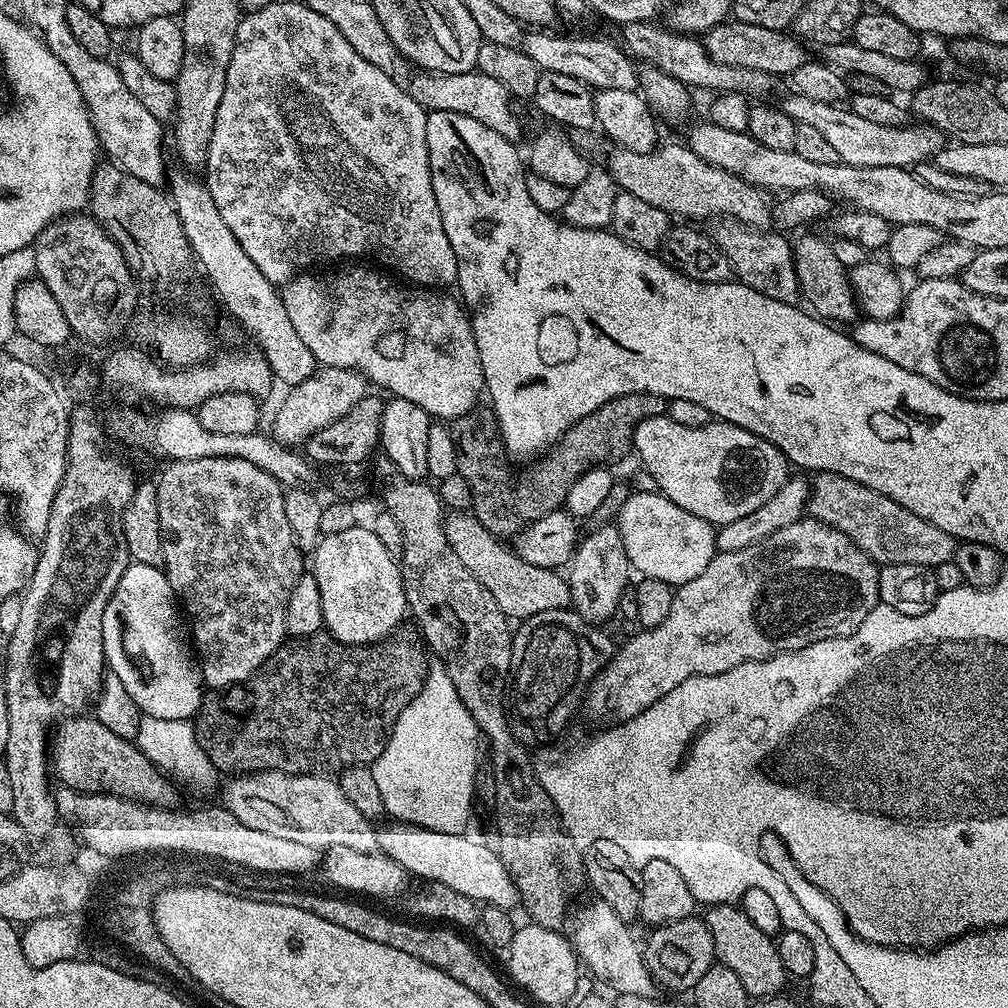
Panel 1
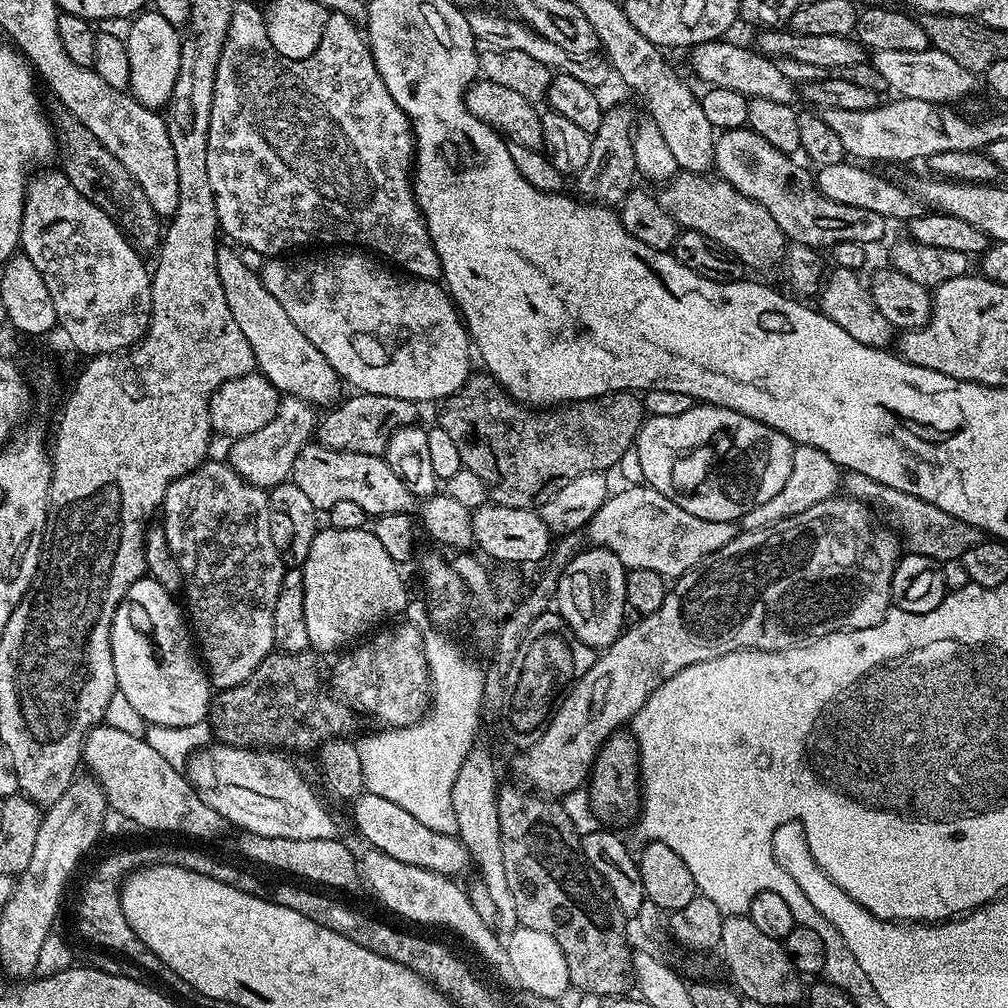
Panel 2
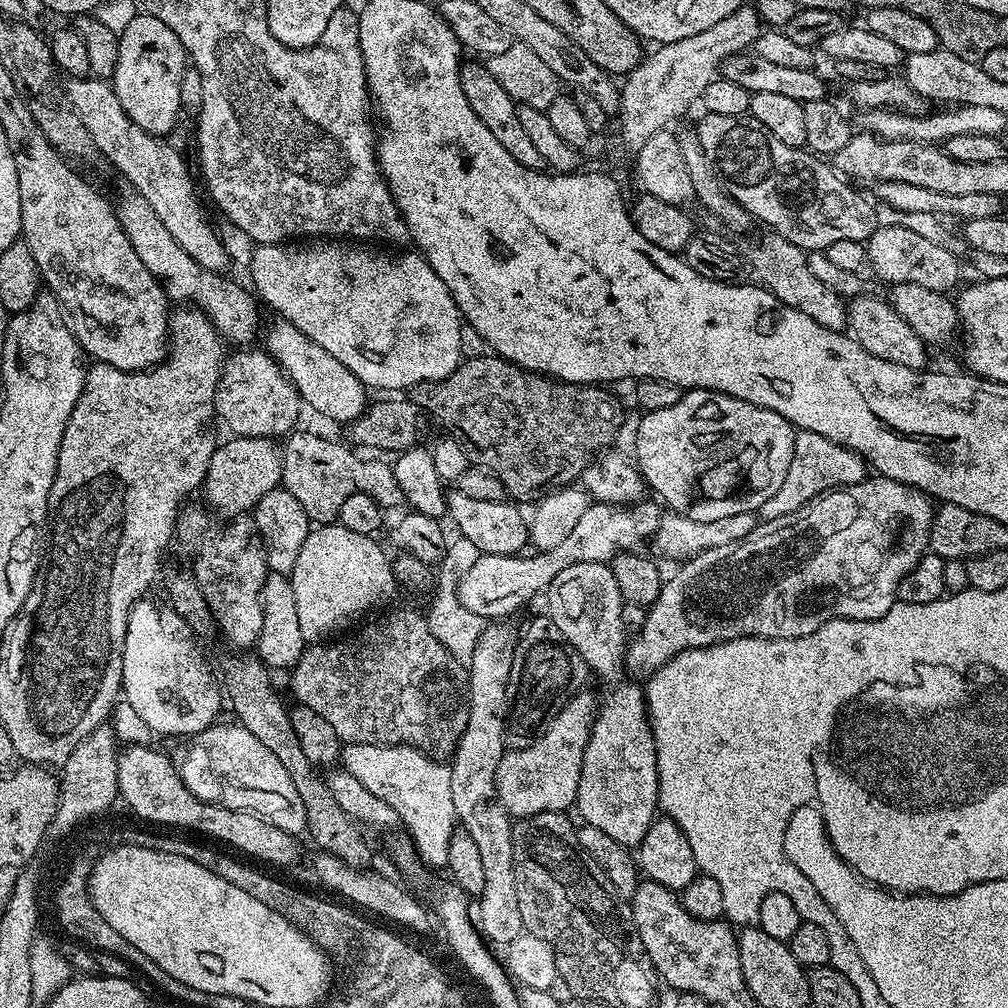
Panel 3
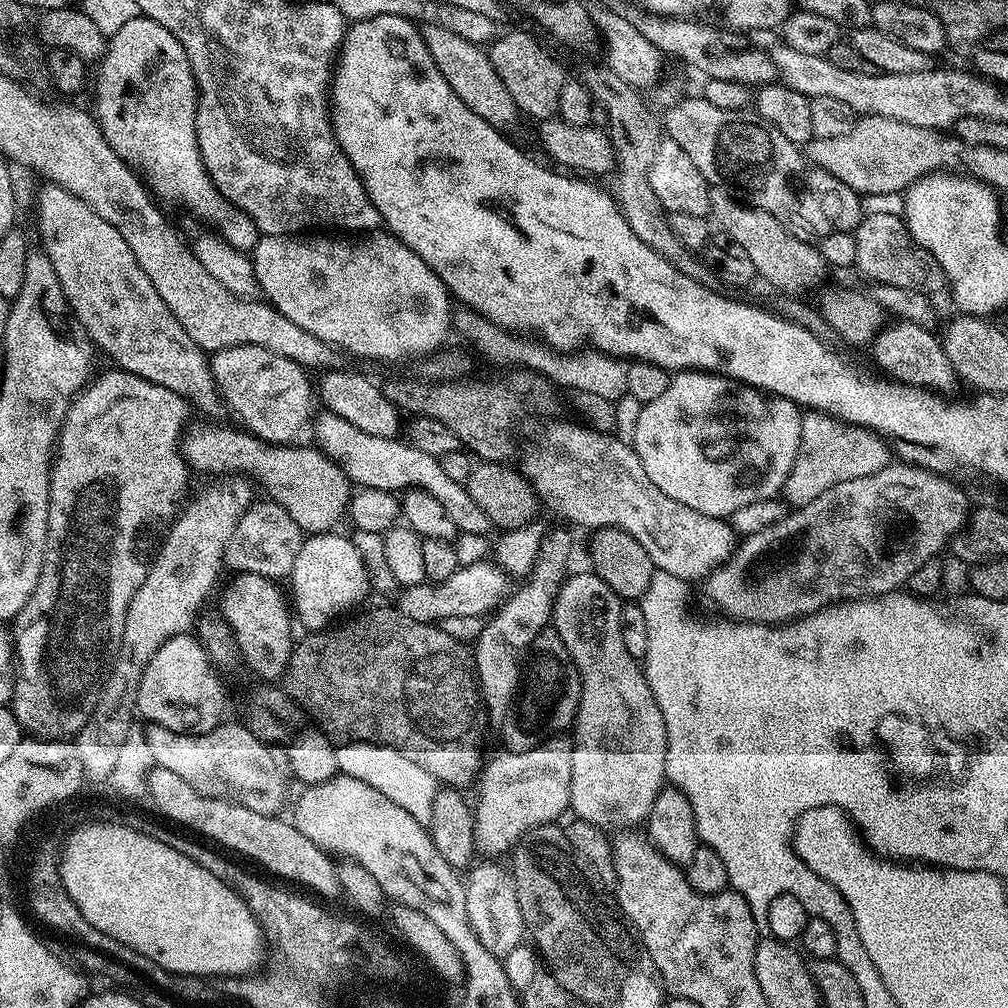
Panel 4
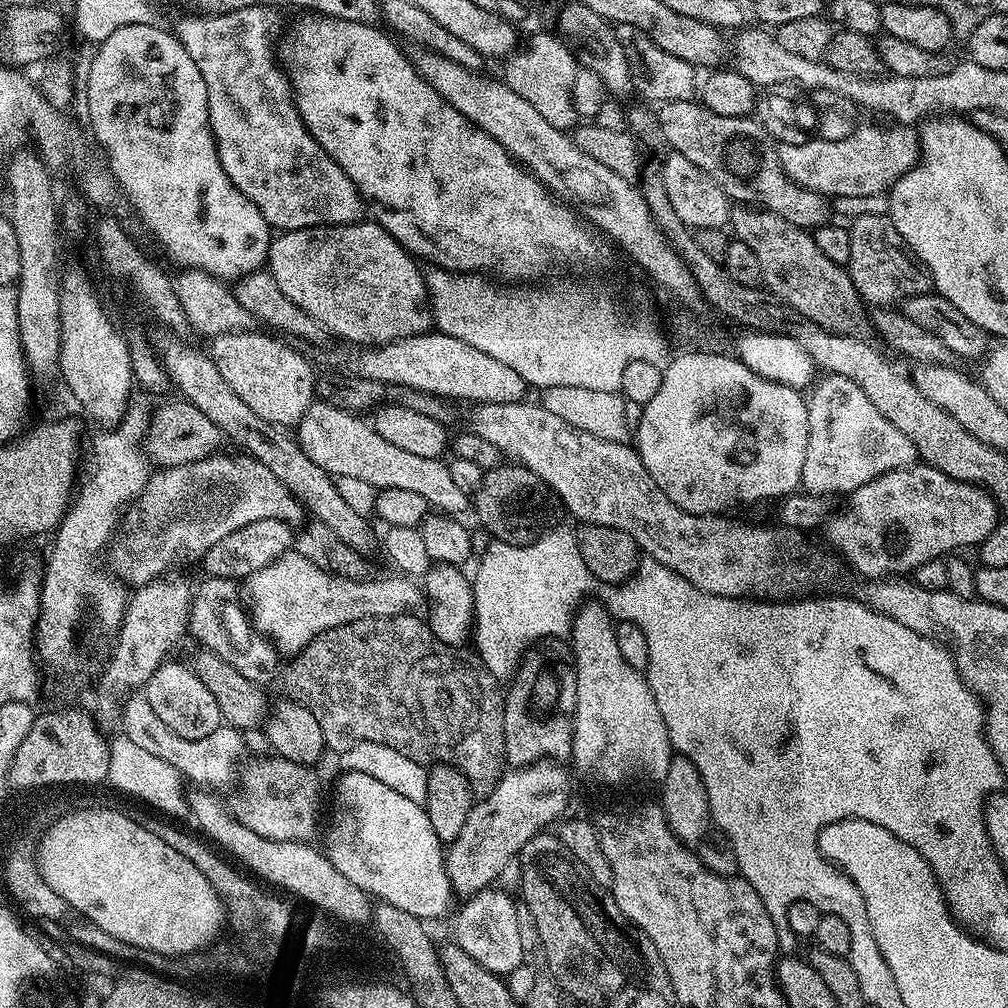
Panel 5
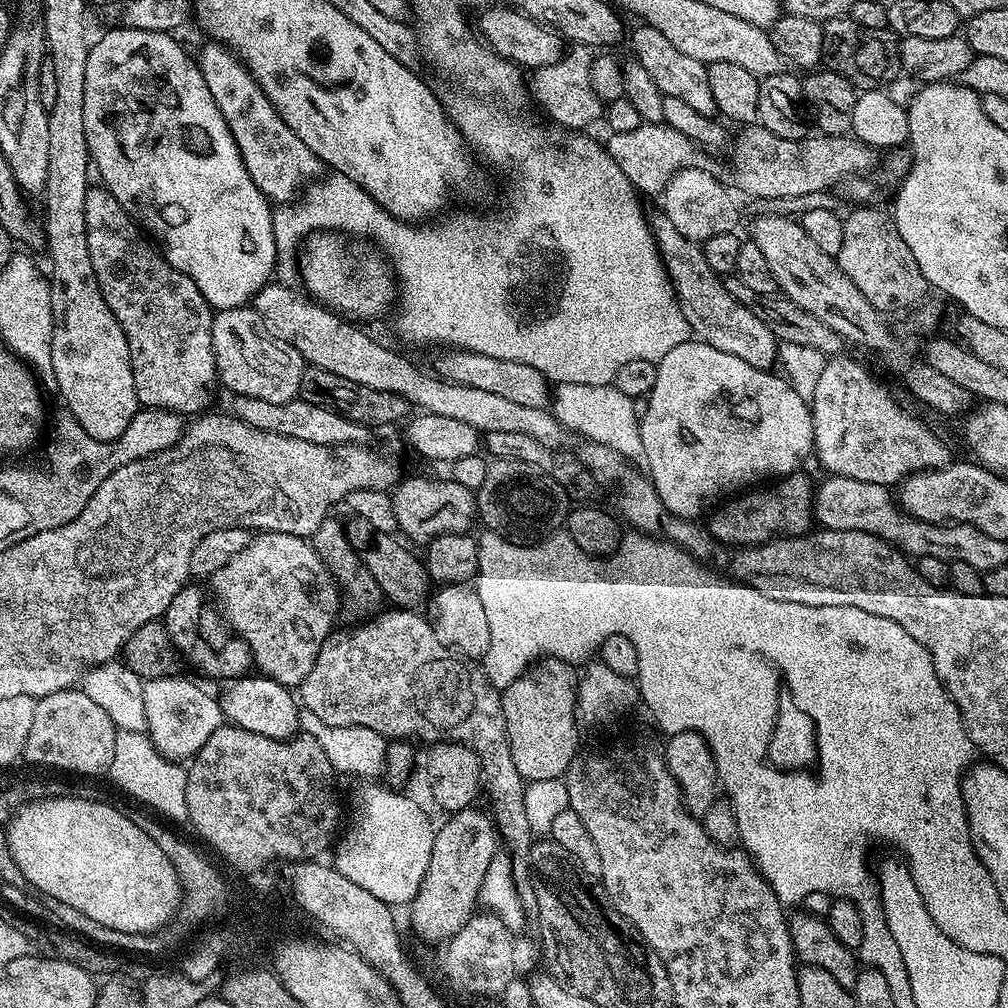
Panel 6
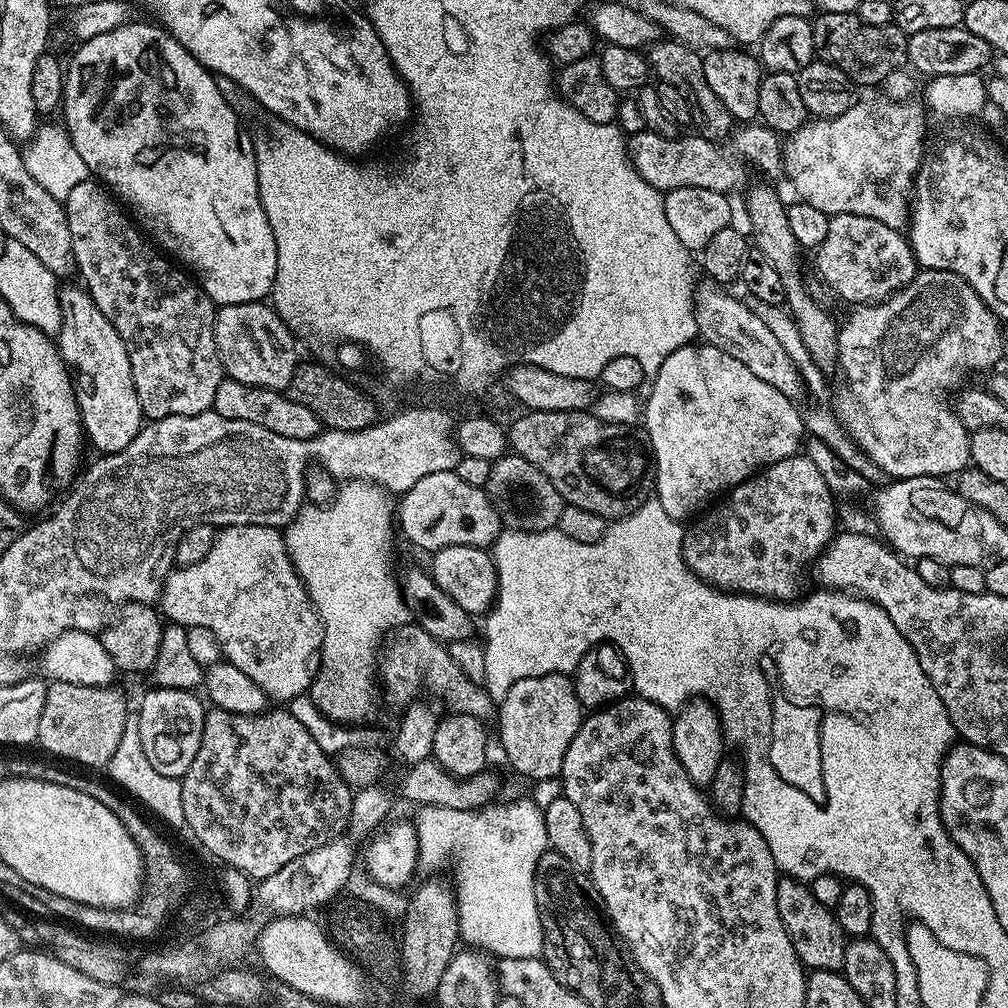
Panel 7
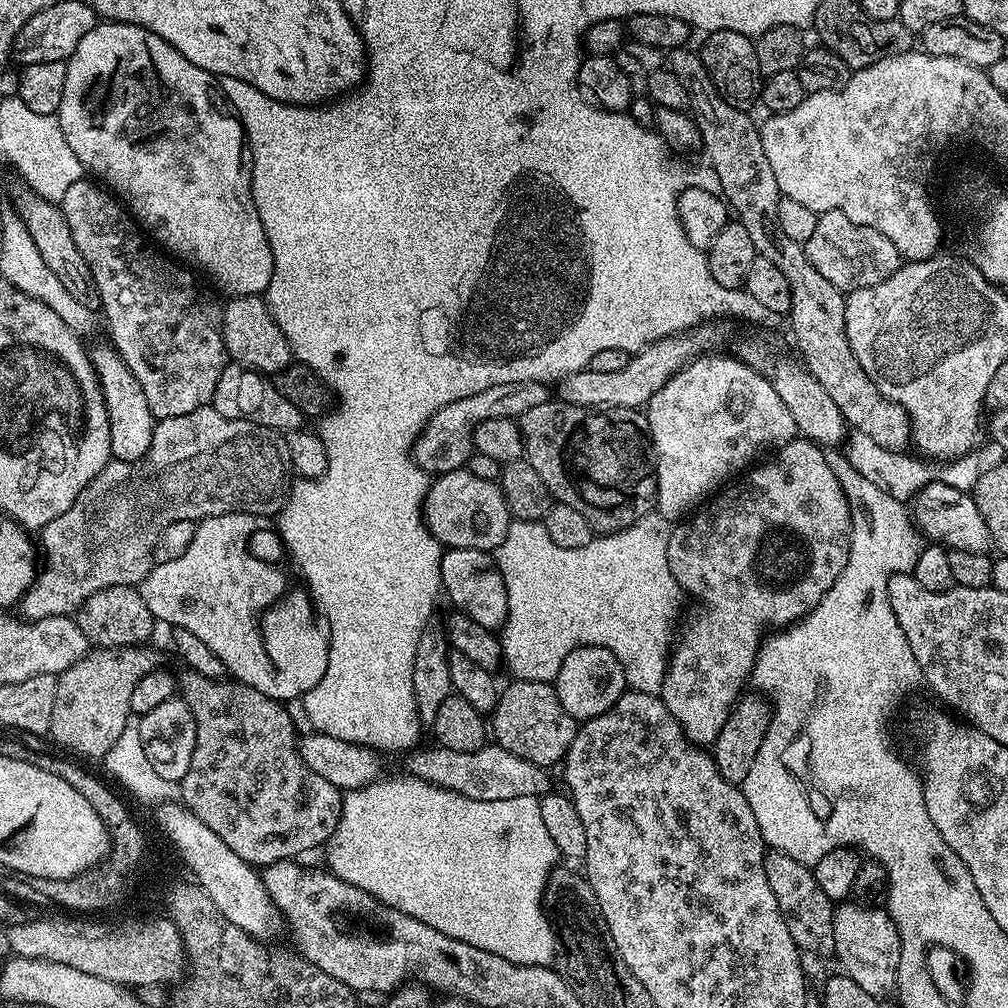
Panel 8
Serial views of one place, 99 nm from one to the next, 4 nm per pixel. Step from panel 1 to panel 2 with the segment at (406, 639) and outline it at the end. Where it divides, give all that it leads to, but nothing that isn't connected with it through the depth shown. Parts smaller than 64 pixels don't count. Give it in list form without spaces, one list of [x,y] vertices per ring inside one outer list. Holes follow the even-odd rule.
[[[274,650],[237,688],[217,691],[208,706],[208,723],[212,725],[212,735],[219,743],[230,744],[235,748],[258,748],[261,750],[288,750],[293,748],[300,754],[319,749],[325,740],[348,738],[356,728],[357,713],[347,703],[335,700],[324,692],[320,685],[320,672],[316,669],[317,657],[311,651],[282,652]]]

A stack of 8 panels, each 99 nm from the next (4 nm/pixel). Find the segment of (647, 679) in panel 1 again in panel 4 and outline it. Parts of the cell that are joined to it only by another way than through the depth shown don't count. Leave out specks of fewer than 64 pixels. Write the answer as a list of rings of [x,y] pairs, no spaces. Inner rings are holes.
[[[903,462],[889,463],[887,468],[878,470],[878,474],[870,474],[866,478],[854,478],[850,482],[838,482],[826,494],[818,494],[814,502],[806,506],[789,511],[782,518],[782,522],[774,522],[766,530],[758,530],[758,534],[745,536],[732,551],[732,556],[724,564],[720,564],[709,576],[702,581],[704,596],[710,603],[716,604],[721,617],[733,620],[749,620],[755,624],[790,624],[794,620],[801,620],[803,616],[814,614],[818,610],[828,608],[832,604],[839,604],[841,600],[867,600],[877,596],[885,596],[887,592],[895,592],[903,589],[908,583],[910,574],[922,566],[922,562],[930,562],[937,559],[949,547],[952,537],[964,529],[968,523],[970,507],[968,508],[968,496],[959,488],[955,479],[947,476],[939,476],[925,468],[915,468],[913,464]],[[549,738],[542,744],[526,750],[525,752],[501,751],[501,756],[496,756],[492,761],[483,765],[478,776],[480,784],[480,798],[474,802],[474,832],[472,843],[477,853],[485,852],[488,858],[500,858],[516,847],[516,843],[532,828],[543,824],[559,821],[563,812],[569,811],[570,802],[570,758],[572,745],[564,738]]]

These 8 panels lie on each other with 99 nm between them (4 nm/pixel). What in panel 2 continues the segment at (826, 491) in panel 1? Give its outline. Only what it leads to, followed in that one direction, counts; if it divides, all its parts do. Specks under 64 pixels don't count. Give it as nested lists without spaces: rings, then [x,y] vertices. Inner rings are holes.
[[[861,472],[843,473],[842,492],[845,497],[853,500],[863,500],[872,506],[881,504],[888,508],[892,515],[891,527],[898,533],[908,552],[922,554],[926,558],[941,562],[958,560],[966,554],[966,550],[970,550],[970,546],[978,546],[982,539],[979,528],[954,518],[954,514],[946,514],[946,510],[938,510],[938,506],[930,506],[930,502],[922,502],[922,498],[914,494],[902,494],[902,490],[882,486],[882,482],[874,482],[874,478],[866,478],[866,474]]]

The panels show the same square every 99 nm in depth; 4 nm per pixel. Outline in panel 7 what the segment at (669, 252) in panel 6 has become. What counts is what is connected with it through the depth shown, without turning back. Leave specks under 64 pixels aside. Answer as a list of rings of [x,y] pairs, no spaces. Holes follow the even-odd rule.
[[[708,280],[701,281],[697,285],[694,298],[695,322],[699,337],[705,343],[722,350],[724,354],[729,354],[730,358],[738,359],[742,366],[746,366],[762,382],[768,382],[787,397],[801,399],[800,396],[803,397],[804,394],[803,381],[782,342],[775,337],[770,326],[750,310],[743,299],[738,300],[727,292],[729,292],[727,289]]]

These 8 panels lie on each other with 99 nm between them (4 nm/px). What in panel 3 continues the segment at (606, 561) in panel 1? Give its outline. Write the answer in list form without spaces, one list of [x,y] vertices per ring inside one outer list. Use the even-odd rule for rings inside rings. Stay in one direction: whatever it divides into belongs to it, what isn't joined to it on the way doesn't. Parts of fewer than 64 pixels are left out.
[[[578,562],[578,566],[566,566],[558,578],[548,588],[546,593],[548,608],[546,615],[552,619],[554,626],[558,626],[564,640],[574,646],[574,650],[584,660],[584,667],[589,673],[597,672],[604,680],[616,680],[625,671],[624,649],[626,647],[626,633],[622,626],[622,606],[624,599],[620,597],[618,582],[614,582],[614,574],[608,564],[598,562]]]

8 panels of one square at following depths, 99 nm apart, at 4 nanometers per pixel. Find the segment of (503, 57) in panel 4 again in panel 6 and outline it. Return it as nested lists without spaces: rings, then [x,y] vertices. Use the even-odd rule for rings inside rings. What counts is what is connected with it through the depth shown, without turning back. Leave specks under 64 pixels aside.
[[[572,44],[558,62],[535,69],[530,76],[530,96],[540,103],[540,108],[556,124],[568,130],[588,130],[595,120],[599,121],[606,111],[605,101],[594,94],[590,86],[590,70],[594,59],[593,49],[587,44]]]

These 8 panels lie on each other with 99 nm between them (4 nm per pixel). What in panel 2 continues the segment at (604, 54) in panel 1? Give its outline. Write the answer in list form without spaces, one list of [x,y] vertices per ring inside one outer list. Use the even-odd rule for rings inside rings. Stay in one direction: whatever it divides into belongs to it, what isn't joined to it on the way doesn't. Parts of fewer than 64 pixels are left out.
[[[472,10],[467,13],[470,22],[470,30],[474,34],[477,45],[485,49],[493,48],[494,50],[522,50],[522,54],[530,54],[530,58],[535,58],[537,62],[542,62],[542,66],[551,68],[557,73],[573,75],[586,86],[600,90],[604,83],[610,77],[610,65],[603,55],[589,54],[583,58],[570,56],[558,42],[550,42],[550,38],[542,38],[542,34],[532,31],[523,20],[508,16],[495,16],[492,12],[478,12]]]

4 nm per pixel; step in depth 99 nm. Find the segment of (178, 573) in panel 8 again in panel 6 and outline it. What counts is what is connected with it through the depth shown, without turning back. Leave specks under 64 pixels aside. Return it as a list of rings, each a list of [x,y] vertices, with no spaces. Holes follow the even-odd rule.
[[[260,532],[249,539],[242,554],[234,554],[222,570],[210,578],[211,595],[229,629],[250,646],[252,663],[263,675],[295,689],[310,674],[322,642],[334,630],[332,619],[342,608],[342,593],[315,547],[305,537],[281,532]]]

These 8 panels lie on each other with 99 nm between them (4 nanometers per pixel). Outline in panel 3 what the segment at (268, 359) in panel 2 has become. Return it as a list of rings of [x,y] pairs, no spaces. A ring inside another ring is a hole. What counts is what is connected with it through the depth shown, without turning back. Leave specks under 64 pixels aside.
[[[276,318],[273,321],[269,328],[267,325],[263,347],[269,356],[278,361],[280,369],[288,375],[298,390],[301,401],[307,407],[309,404],[318,415],[325,416],[328,420],[337,420],[341,426],[347,426],[353,420],[357,420],[366,407],[364,383],[354,374],[350,374],[350,370],[346,370],[346,366],[342,366],[342,362],[338,362],[334,354],[322,350],[318,342],[306,338],[306,334],[298,330],[298,326],[283,318]]]

